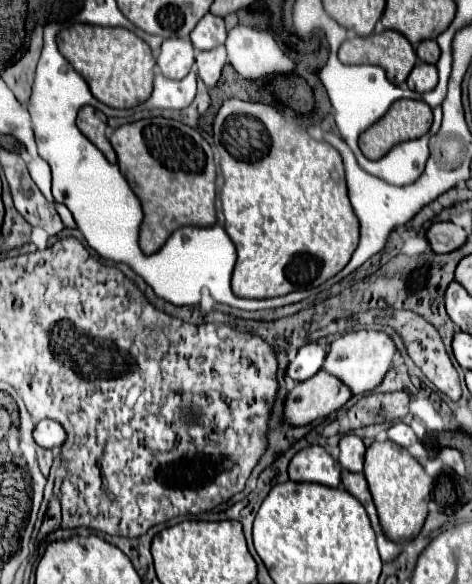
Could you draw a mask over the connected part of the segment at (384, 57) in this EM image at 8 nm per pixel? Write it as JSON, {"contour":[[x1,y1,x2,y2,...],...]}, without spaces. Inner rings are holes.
{"contour":[[383,31,371,37,347,39,339,49,341,63,349,65,379,65,385,69,393,85,403,85,417,63,415,49,405,35,397,31]]}

